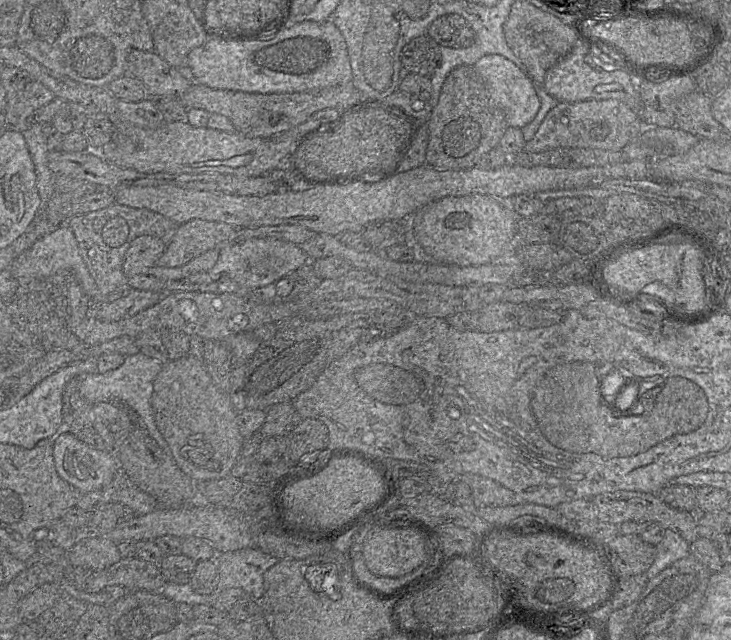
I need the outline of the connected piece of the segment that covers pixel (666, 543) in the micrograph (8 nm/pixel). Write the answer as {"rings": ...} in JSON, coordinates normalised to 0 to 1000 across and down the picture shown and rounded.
{"rings":[[[910,828],[907,842],[897,852],[897,872],[889,888],[882,894],[886,905],[889,906],[899,900],[923,877],[944,869],[943,853],[944,850],[929,834],[919,828]]]}

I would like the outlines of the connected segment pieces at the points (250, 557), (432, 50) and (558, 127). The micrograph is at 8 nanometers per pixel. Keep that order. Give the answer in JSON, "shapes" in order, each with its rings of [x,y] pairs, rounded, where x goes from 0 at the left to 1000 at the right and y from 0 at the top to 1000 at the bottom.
{"shapes":[[[[352,855],[295,866],[300,908],[295,923],[330,920],[354,942],[361,927],[361,895],[382,875]]],[[[587,55],[561,63],[549,80],[549,100],[560,114],[588,120],[603,95],[602,72]]],[[[841,155],[765,159],[746,183],[717,236],[737,239],[761,231],[802,231],[851,236],[881,203],[876,183],[858,163]]]]}

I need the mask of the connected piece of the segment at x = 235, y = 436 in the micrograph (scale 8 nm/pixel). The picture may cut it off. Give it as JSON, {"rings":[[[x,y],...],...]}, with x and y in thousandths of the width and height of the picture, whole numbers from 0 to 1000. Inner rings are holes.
{"rings":[[[257,553],[224,569],[209,598],[207,633],[213,666],[230,694],[233,711],[246,734],[265,755],[315,744],[316,733],[330,713],[332,683],[324,666],[326,644],[313,616],[291,597],[276,563]]]}

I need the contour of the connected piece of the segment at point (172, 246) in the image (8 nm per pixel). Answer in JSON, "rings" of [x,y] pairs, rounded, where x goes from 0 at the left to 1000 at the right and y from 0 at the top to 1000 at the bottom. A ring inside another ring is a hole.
{"rings":[[[275,342],[248,350],[227,381],[213,416],[230,419],[250,416],[300,380],[317,373],[323,359],[320,353],[305,347]]]}

